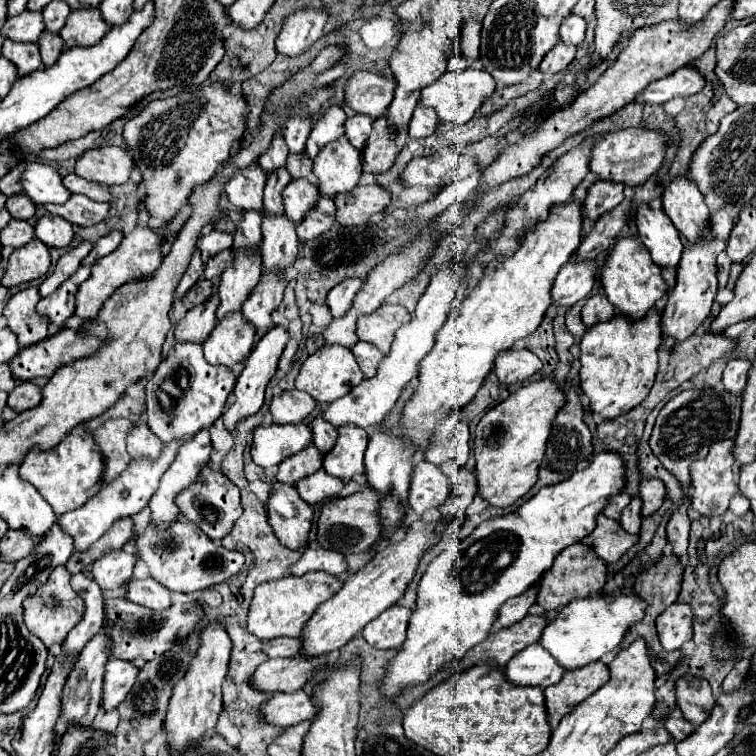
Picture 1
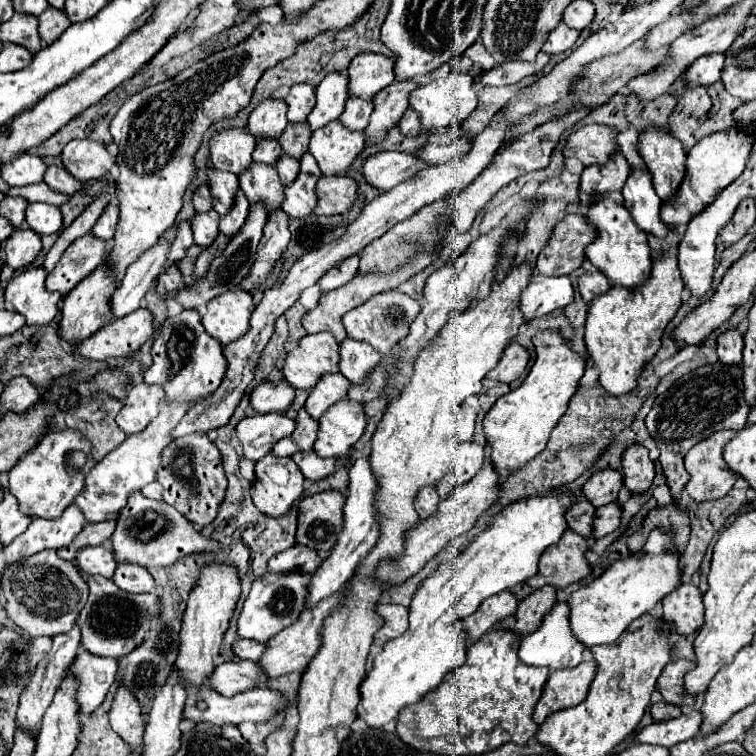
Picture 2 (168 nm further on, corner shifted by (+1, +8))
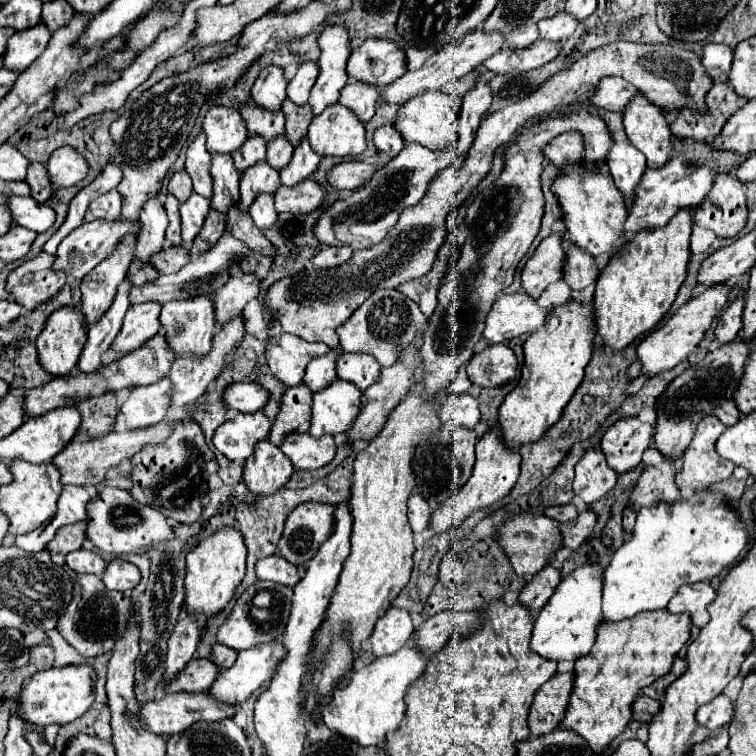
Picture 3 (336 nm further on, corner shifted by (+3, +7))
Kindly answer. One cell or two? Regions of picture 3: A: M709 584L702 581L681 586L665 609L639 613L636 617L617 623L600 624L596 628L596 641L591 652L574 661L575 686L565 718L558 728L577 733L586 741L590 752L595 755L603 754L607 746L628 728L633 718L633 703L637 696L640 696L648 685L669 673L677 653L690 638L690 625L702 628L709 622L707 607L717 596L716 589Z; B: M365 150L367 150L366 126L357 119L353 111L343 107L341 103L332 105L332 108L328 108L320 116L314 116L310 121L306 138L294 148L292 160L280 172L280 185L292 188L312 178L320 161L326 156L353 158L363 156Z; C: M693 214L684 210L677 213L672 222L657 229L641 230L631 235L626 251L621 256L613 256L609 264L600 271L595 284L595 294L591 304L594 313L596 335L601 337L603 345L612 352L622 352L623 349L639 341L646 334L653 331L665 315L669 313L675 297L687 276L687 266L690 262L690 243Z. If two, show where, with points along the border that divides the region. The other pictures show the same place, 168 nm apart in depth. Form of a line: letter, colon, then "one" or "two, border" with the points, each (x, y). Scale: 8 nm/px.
A: two, border (666, 610), (674, 613), (686, 612), (689, 615), (689, 622), (691, 624)
B: two, border (306, 137), (310, 148), (321, 158)
C: one

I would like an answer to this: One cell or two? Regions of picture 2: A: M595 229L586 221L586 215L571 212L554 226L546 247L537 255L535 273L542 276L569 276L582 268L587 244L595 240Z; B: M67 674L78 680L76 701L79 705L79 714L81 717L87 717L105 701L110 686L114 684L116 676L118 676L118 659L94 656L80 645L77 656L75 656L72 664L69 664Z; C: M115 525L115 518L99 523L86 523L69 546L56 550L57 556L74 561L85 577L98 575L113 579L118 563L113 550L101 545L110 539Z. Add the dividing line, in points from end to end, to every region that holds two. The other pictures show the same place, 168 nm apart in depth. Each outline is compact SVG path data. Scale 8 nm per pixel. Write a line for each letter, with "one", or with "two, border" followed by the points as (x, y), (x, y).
A: one
B: one
C: two, border (100, 546), (85, 546), (75, 556), (75, 561)

